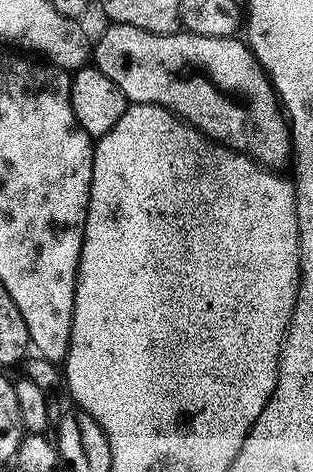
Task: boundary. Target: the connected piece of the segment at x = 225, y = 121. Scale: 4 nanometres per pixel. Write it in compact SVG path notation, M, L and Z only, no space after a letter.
M120 22L106 28L108 30L99 39L94 39L93 62L101 72L105 72L105 76L109 76L109 80L113 80L113 84L117 84L117 88L121 88L128 103L165 108L212 142L228 146L272 172L282 171L282 166L292 161L293 151L287 142L292 127L287 126L289 122L277 99L276 87L246 41L235 36L218 38L190 32L154 34Z

